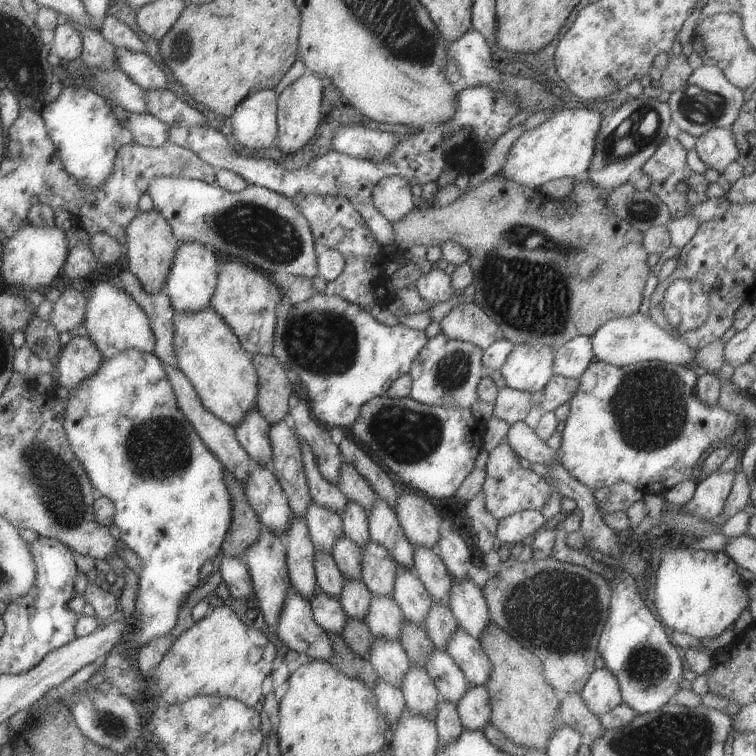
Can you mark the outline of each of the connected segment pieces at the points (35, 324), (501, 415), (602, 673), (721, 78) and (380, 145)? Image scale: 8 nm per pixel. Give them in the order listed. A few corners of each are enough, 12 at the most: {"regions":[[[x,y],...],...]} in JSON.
{"regions":[[[34,315],[22,333],[32,354],[53,364],[61,344],[48,321]],[[498,388],[492,416],[511,426],[531,410],[531,393]],[[594,669],[580,693],[595,717],[622,703],[617,680]],[[714,65],[669,94],[672,124],[696,139],[730,128],[744,90]],[[343,125],[331,149],[349,157],[381,161],[398,135]]]}

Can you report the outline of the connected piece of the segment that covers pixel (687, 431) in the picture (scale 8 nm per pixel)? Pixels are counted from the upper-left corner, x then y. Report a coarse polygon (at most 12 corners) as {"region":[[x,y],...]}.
{"region":[[592,361],[557,459],[661,496],[746,424],[685,365]]}

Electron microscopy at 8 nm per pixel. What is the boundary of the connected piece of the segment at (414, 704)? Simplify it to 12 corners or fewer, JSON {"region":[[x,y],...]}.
{"region":[[410,662],[398,690],[410,712],[434,719],[440,697]]}

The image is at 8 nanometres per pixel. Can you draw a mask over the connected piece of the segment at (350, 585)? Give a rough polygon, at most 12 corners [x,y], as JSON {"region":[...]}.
{"region":[[344,577],[346,617],[363,620],[371,596],[361,579]]}

